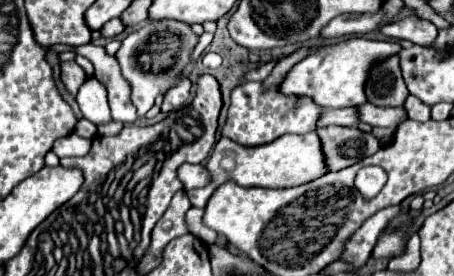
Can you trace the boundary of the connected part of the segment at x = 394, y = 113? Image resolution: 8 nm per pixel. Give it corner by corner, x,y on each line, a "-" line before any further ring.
370,102
362,104
358,108
358,122
368,122
372,126
378,126
378,128
390,128
390,126
398,126
404,118
404,110
402,106
400,108
378,108
378,106
372,106

